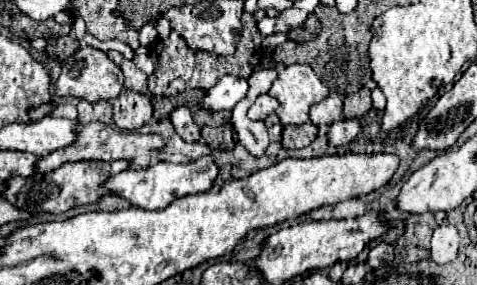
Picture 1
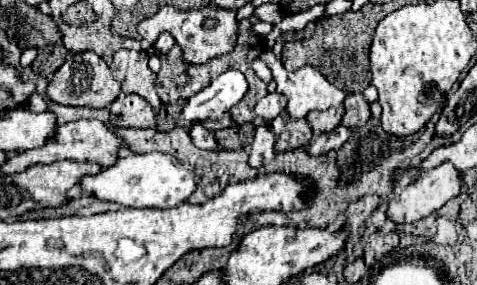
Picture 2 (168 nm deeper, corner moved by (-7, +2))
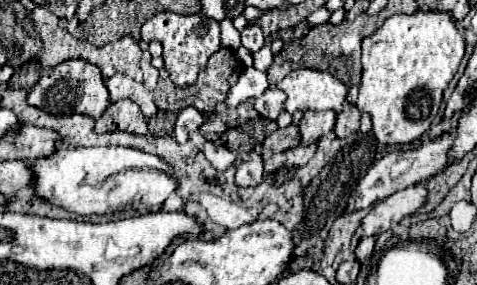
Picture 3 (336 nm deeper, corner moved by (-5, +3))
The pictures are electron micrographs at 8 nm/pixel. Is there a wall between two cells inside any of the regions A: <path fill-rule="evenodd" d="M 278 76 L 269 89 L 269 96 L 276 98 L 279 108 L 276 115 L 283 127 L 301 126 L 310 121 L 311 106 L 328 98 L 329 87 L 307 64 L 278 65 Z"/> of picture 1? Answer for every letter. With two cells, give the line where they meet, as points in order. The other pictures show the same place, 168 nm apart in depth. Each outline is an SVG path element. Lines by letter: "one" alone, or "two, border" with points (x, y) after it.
A: one

